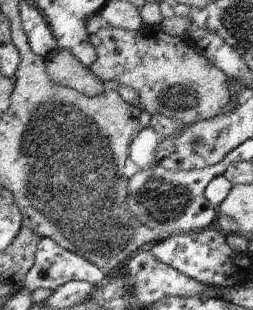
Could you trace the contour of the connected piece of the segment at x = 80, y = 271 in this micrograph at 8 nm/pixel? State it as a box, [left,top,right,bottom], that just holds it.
[24,238,107,292]

